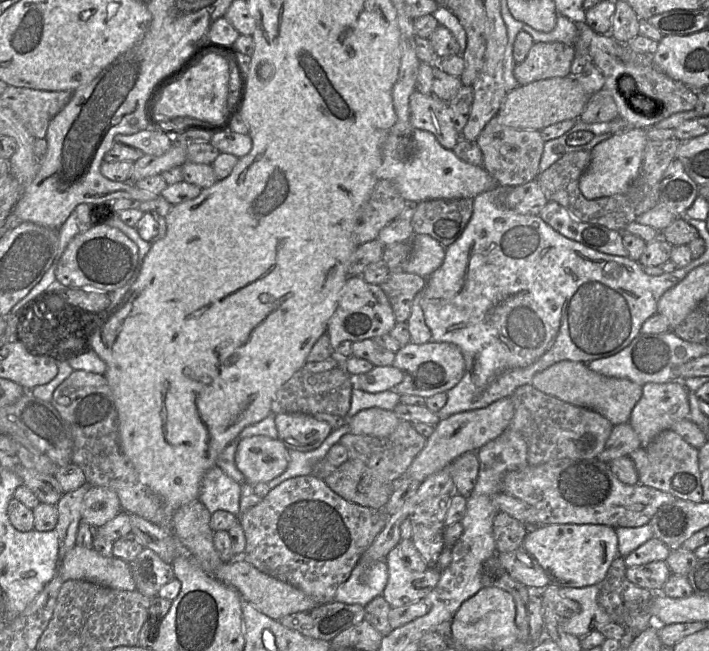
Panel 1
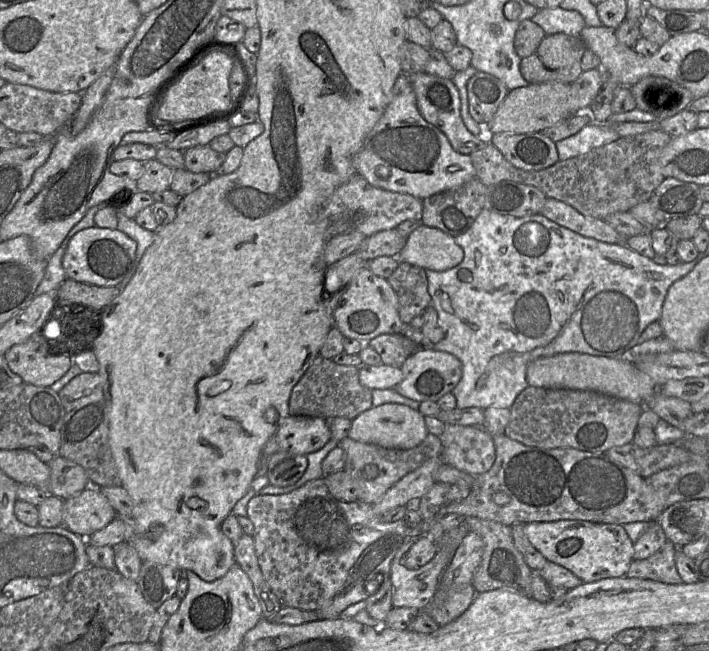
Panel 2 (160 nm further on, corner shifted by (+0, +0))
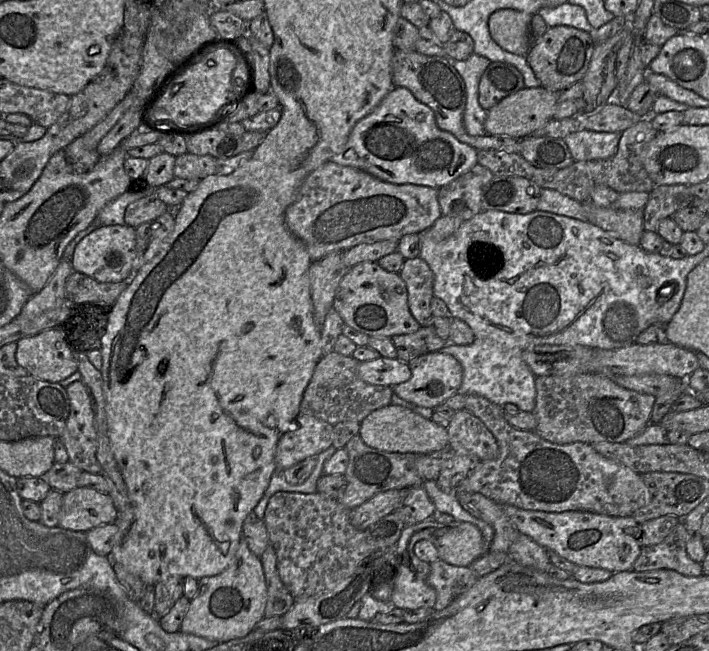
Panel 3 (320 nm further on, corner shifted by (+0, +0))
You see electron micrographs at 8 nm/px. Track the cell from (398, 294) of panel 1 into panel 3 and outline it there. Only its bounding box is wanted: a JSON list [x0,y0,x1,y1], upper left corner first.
[399,256,434,326]

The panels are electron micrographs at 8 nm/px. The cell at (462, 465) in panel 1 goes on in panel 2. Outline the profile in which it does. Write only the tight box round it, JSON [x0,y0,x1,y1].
[439,424,496,476]

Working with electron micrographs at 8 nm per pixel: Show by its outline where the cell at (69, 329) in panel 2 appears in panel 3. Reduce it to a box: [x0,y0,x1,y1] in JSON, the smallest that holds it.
[60,303,111,353]

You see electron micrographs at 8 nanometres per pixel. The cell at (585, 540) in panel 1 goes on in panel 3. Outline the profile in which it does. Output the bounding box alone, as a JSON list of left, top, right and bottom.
[502,504,641,573]

